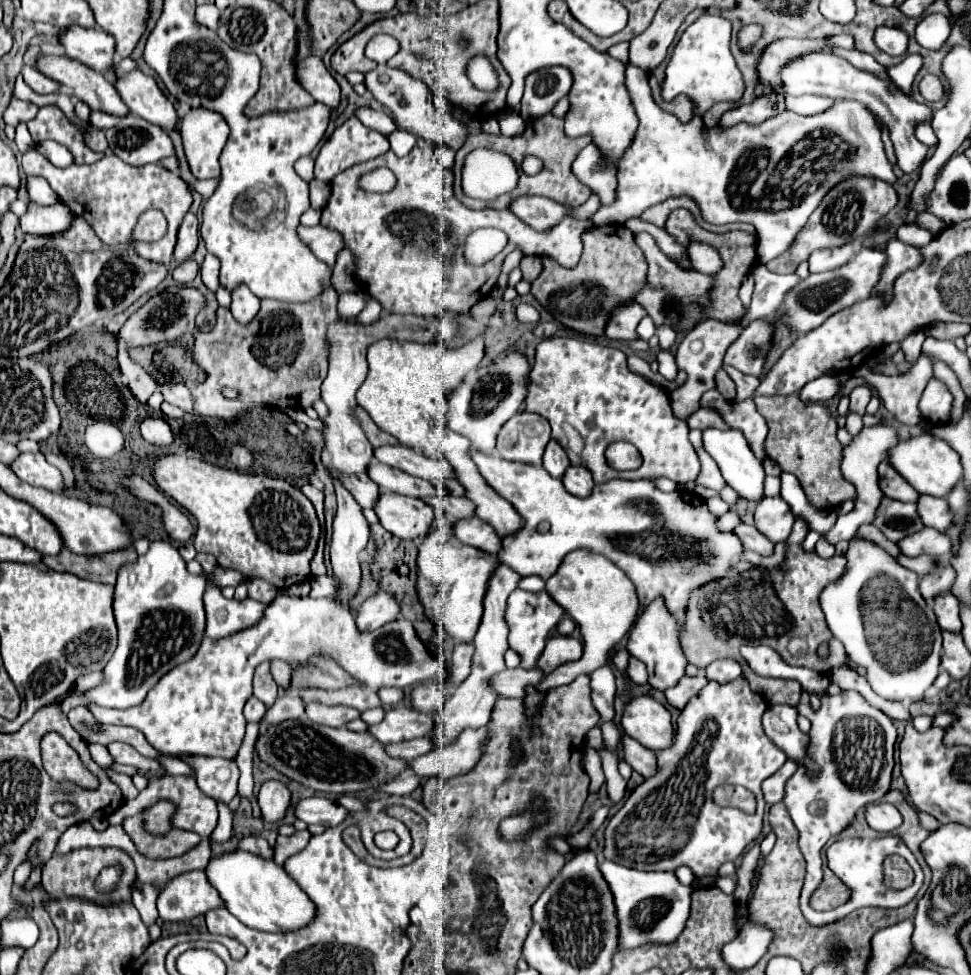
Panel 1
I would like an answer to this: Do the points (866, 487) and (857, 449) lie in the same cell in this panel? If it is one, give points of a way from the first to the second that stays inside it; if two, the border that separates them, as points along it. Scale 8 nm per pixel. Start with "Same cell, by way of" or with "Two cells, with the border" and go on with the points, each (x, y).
Same cell, by way of (858, 468)

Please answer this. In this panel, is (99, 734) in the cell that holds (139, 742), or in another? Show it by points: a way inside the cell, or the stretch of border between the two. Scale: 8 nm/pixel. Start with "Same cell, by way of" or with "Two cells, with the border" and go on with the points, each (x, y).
Same cell, by way of (119, 736)

